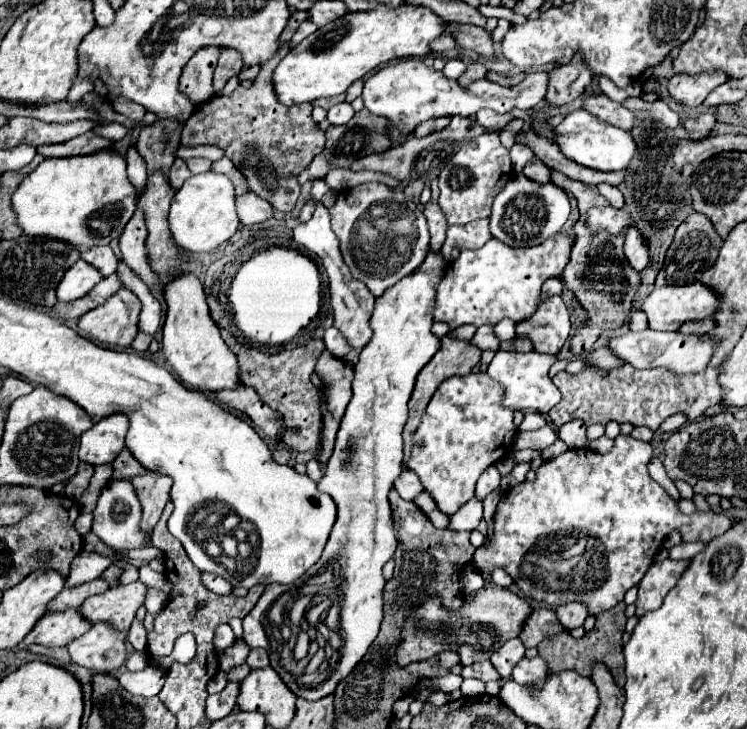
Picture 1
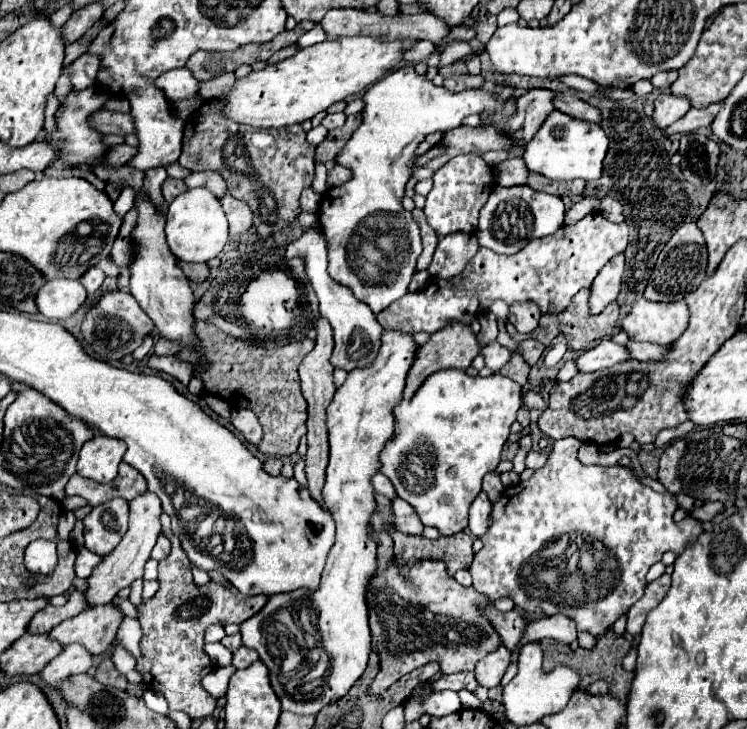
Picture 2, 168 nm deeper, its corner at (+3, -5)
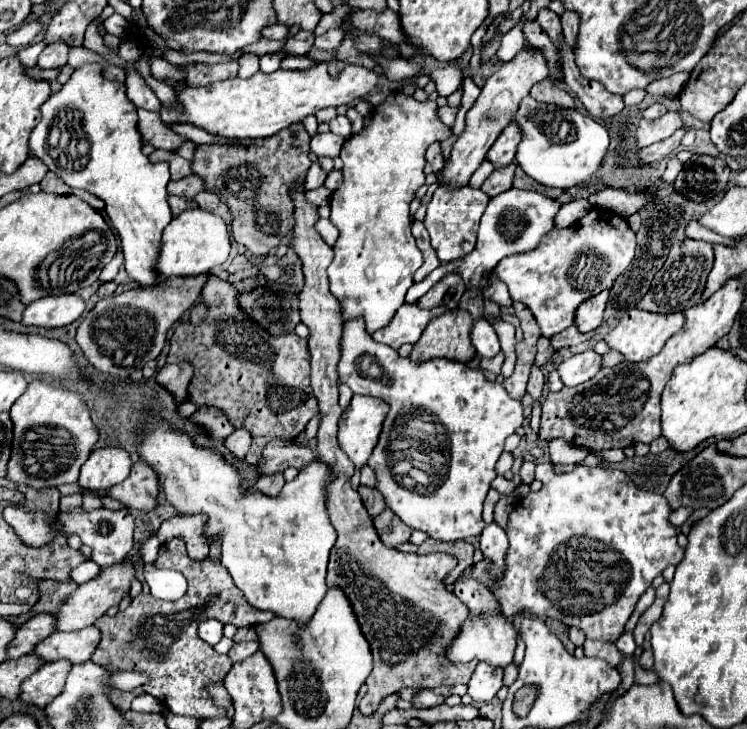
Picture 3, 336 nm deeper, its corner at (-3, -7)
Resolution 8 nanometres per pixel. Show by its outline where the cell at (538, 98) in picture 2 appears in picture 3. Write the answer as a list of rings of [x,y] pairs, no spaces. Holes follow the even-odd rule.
[[[508,124],[498,136],[498,140],[492,144],[492,148],[488,150],[486,154],[488,162],[492,162],[496,170],[512,164],[518,142],[520,142],[520,130],[516,128],[516,124]]]

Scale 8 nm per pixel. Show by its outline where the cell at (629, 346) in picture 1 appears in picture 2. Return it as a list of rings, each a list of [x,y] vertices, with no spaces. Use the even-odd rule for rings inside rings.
[[[604,338],[598,346],[580,354],[576,358],[576,364],[578,364],[580,372],[594,372],[594,370],[610,368],[620,362],[628,362],[628,360],[632,360],[628,346],[622,346],[622,344],[612,342],[610,338]]]

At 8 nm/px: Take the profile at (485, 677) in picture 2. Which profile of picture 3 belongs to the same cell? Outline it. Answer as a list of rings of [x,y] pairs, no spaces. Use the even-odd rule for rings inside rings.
[[[478,664],[468,682],[468,694],[472,696],[472,700],[490,702],[500,688],[502,688],[502,672],[498,668],[492,668],[490,664]]]

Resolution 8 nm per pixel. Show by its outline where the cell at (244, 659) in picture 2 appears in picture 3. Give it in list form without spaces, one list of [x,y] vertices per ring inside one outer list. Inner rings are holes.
[[[240,642],[240,644],[234,644],[234,646],[230,648],[228,656],[230,656],[232,662],[240,662],[240,660],[252,656],[252,654],[258,650],[258,646],[260,646],[258,642]]]

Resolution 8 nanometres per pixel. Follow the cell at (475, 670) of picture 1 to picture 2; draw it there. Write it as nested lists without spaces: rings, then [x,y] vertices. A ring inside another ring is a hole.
[[[458,672],[458,674],[448,674],[448,676],[442,676],[440,680],[434,682],[434,690],[440,692],[440,690],[476,690],[478,688],[478,680],[476,680],[476,674],[474,672]]]

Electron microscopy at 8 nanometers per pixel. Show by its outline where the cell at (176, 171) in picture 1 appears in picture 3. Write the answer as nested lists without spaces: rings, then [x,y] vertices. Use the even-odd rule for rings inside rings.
[[[170,196],[168,202],[170,202],[170,208],[172,208],[172,216],[174,216],[174,218],[176,218],[180,212],[184,212],[186,208],[192,208],[192,200],[186,200],[186,198]]]

